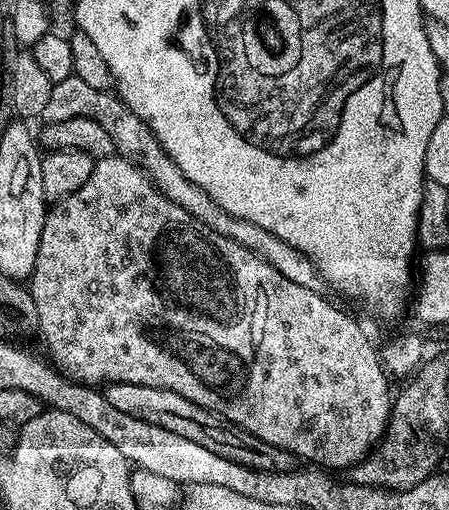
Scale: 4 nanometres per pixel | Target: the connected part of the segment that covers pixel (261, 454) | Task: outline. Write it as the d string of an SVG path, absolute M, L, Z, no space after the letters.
M112 382L104 390L108 404L113 404L120 412L128 416L136 416L136 420L148 420L148 424L160 424L160 428L168 428L168 432L177 432L195 444L208 448L208 452L216 452L216 456L224 456L236 464L244 464L253 470L275 470L288 472L295 469L296 458L289 450L276 448L260 436L252 436L243 426L232 424L226 418L213 414L210 410L200 408L200 404L192 404L192 400L184 400L180 392L172 392L164 388L152 388L148 384L128 384Z

